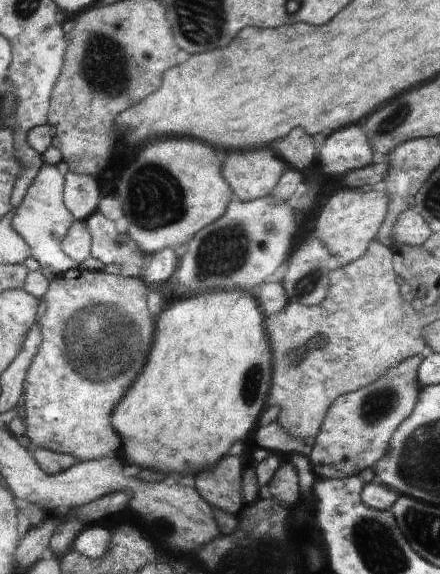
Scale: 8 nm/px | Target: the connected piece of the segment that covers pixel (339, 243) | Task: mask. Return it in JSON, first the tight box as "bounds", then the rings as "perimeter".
{"bounds":[311,190,390,265],"perimeter":[[[383,190],[361,191],[338,191],[332,195],[318,215],[311,223],[311,234],[317,236],[320,241],[331,251],[332,257],[337,258],[342,265],[348,265],[351,261],[359,260],[367,252],[371,241],[386,218],[390,193]]]}

